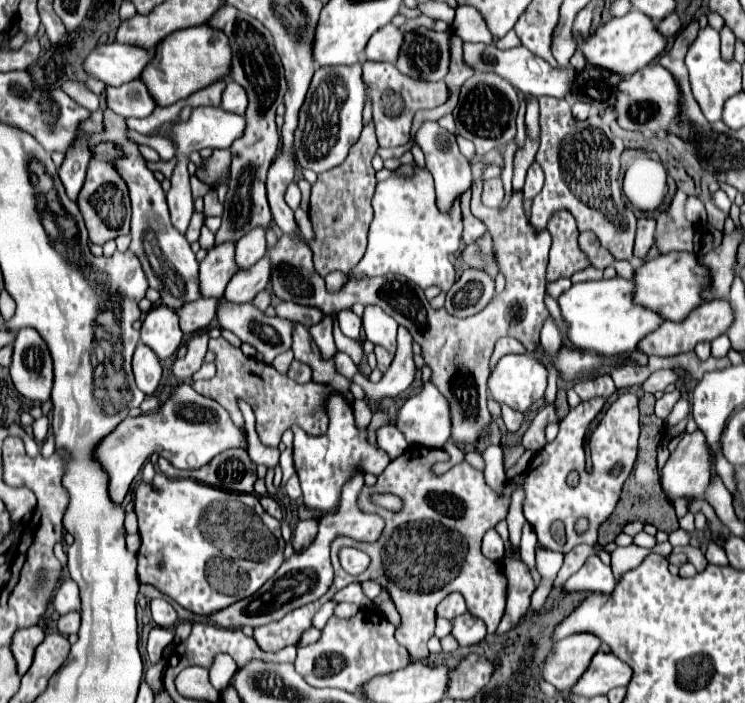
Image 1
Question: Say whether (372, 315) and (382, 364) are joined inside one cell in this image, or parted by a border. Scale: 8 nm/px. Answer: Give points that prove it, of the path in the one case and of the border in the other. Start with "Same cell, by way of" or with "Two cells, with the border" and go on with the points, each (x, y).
Two cells, with the border (376, 345), (383, 346), (385, 350), (388, 350), (392, 355), (394, 355)

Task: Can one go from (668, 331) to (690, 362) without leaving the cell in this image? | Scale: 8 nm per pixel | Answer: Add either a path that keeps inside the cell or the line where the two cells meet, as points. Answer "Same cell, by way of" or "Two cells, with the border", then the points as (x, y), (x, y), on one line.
Two cells, with the border (677, 355), (684, 354)

